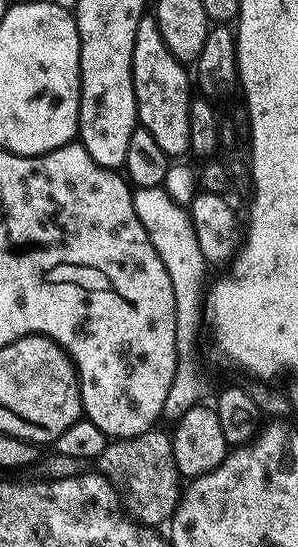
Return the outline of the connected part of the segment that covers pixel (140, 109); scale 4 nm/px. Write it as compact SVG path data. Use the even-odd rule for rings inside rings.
M145 17L141 25L137 25L137 37L133 41L133 89L137 97L138 126L141 126L157 140L157 146L165 149L168 157L183 157L191 151L189 141L189 105L193 98L193 83L189 71L184 64L169 53L165 41L161 41L161 29L157 29L157 21L153 17Z

